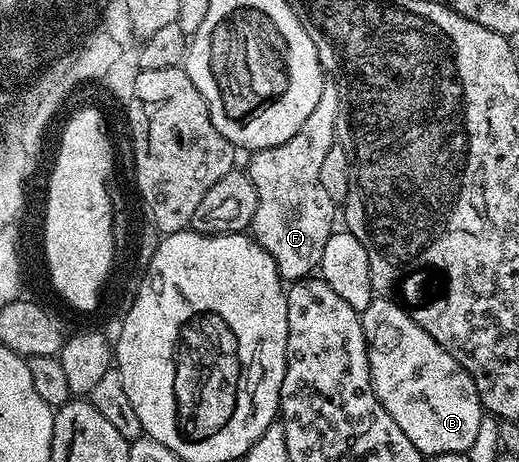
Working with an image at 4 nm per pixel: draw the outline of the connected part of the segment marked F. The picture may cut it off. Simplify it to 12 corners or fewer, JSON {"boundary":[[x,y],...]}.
{"boundary":[[342,94],[259,148],[249,231],[283,281],[307,279],[335,231],[320,165]]}

